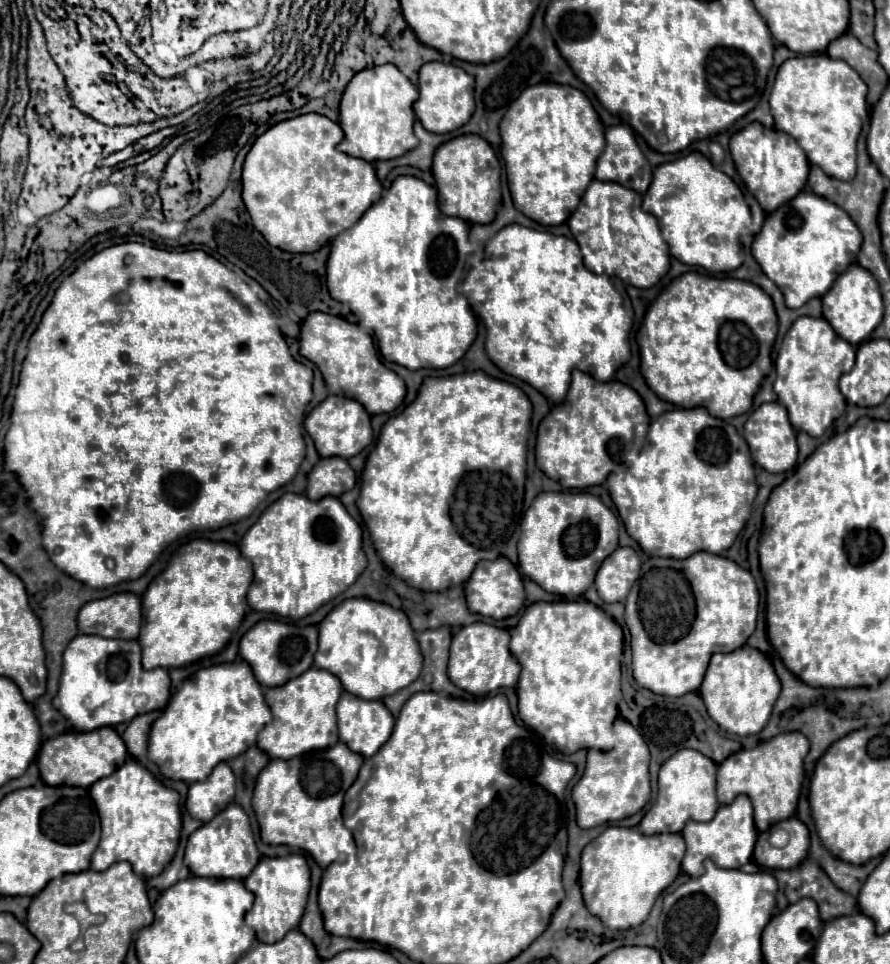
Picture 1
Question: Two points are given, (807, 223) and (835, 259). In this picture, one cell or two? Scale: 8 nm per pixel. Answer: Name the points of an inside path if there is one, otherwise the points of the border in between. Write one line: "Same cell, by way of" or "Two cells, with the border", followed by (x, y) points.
Same cell, by way of (840, 248), (836, 258)

